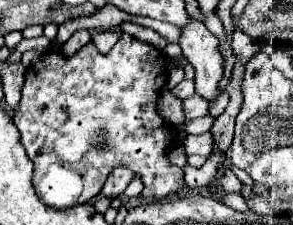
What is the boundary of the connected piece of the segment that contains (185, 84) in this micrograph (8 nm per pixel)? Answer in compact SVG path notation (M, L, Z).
M182 80L176 88L172 88L172 94L174 94L176 98L180 98L180 100L192 96L192 94L194 94L194 82L192 82L192 80Z

